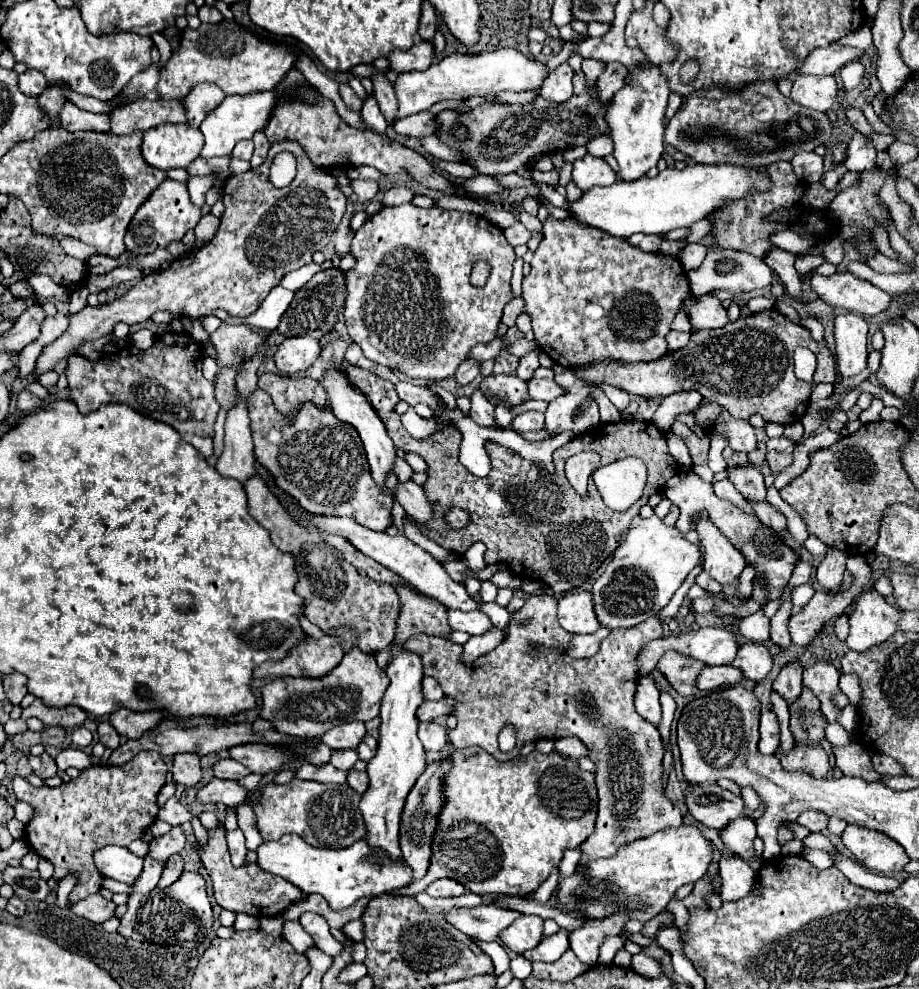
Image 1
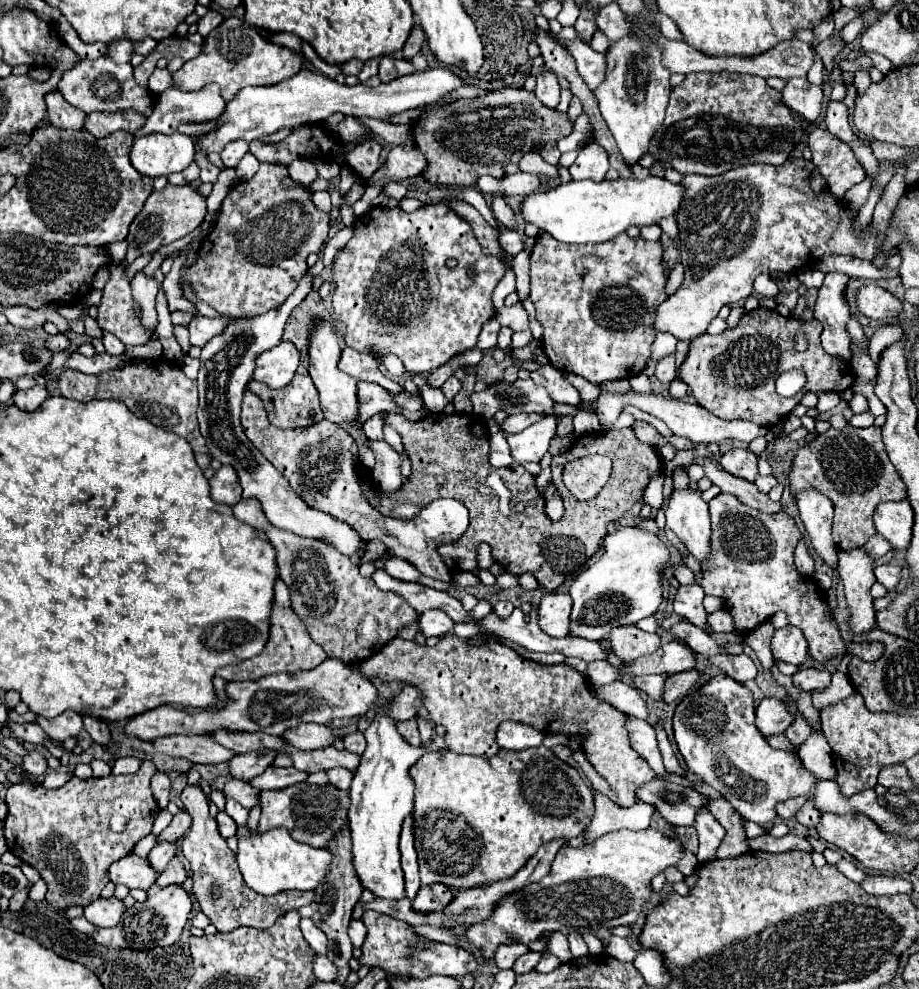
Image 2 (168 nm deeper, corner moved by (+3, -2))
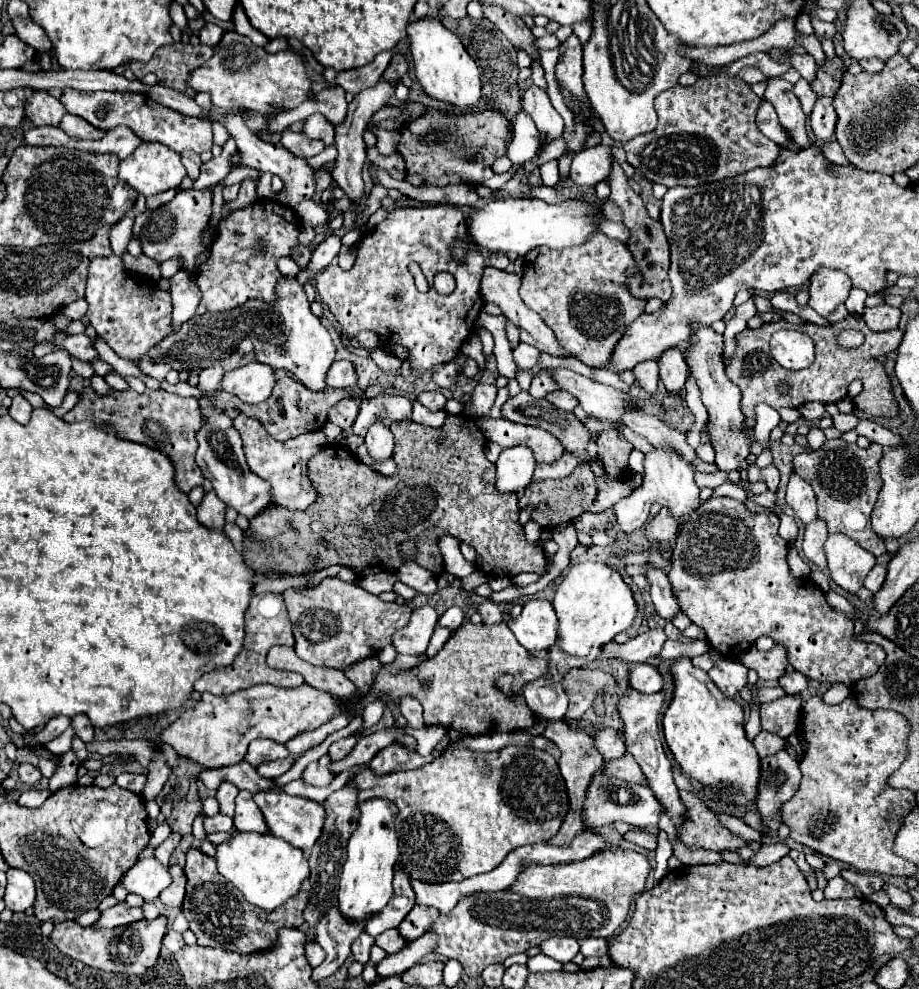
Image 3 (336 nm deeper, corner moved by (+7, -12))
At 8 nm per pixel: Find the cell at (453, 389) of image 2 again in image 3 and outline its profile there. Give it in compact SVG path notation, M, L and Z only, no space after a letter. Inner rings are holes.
M422 392L422 394L418 394L418 402L424 404L432 412L440 412L446 408L448 398L442 392Z

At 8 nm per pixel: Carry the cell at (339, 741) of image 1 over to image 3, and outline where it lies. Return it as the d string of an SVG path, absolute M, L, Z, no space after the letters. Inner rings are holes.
M254 740L244 756L246 762L250 762L252 766L258 766L264 760L282 760L288 758L288 748L286 744L274 742L274 740Z

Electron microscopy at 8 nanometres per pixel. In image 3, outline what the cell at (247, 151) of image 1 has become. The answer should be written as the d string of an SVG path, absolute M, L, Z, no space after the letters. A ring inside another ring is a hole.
M228 138L228 142L222 148L222 154L212 158L212 160L208 160L206 164L202 164L202 170L200 170L198 180L194 182L194 188L202 190L202 188L210 188L210 186L222 182L230 174L230 170L232 170L232 156L236 152L238 152L236 140Z

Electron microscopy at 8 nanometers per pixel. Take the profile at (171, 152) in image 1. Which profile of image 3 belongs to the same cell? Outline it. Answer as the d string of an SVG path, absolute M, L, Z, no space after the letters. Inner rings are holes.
M158 142L140 144L140 148L120 162L118 172L122 182L144 196L178 188L184 176L186 168L180 162L180 154Z

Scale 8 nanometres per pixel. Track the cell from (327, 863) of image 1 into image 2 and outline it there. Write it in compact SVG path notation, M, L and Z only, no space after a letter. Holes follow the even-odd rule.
M276 828L266 830L266 834L250 834L238 838L236 862L242 872L246 886L262 896L274 896L286 890L314 890L328 874L332 854L324 848L312 848L304 842L296 842L288 830Z

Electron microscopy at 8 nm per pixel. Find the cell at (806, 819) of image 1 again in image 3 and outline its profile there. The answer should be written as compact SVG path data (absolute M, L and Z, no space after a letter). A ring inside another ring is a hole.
M786 750L762 760L762 780L758 792L758 812L764 818L780 816L782 804L794 798L802 780L800 764Z

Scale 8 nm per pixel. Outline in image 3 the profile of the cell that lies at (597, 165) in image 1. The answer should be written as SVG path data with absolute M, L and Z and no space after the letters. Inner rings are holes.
M598 144L594 148L578 152L572 160L570 178L576 186L596 186L598 182L606 180L606 172L610 172L610 154L612 144Z

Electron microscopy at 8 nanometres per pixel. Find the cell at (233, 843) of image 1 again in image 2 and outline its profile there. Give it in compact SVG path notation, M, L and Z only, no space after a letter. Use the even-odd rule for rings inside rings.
M218 812L216 814L216 822L218 822L218 828L220 828L222 838L228 838L228 836L234 836L236 834L236 822L226 812Z

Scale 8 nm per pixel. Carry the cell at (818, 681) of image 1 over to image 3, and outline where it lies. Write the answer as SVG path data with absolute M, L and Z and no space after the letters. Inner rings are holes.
M792 672L792 674L784 674L780 678L780 686L786 690L786 694L800 694L806 690L806 676L802 676L800 672Z

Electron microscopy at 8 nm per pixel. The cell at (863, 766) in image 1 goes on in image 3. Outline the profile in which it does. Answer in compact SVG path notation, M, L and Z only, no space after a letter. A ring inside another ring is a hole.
M766 687L760 688L758 691L758 699L760 703L771 702L779 698L779 696L786 695L781 687Z

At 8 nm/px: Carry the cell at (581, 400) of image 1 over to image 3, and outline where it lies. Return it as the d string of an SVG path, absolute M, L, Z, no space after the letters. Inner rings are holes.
M528 446L504 448L496 460L496 486L500 492L522 492L534 474L536 460Z

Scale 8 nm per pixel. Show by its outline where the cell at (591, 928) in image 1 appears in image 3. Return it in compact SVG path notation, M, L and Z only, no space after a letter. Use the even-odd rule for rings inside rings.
M550 938L550 940L544 940L540 944L540 948L546 956L550 956L562 964L570 962L580 950L580 946L574 938Z

